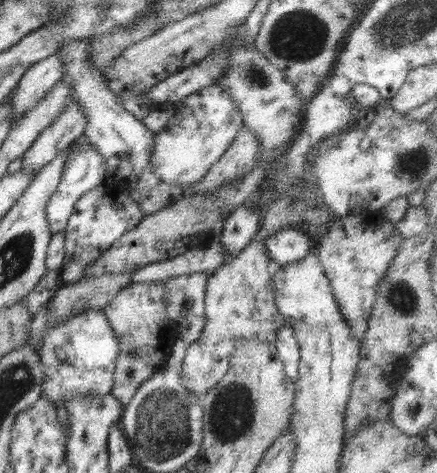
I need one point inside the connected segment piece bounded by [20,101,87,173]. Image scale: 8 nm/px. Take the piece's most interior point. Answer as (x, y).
(68, 127)

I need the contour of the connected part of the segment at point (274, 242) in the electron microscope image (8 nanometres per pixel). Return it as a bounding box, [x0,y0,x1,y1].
[266,228,315,266]

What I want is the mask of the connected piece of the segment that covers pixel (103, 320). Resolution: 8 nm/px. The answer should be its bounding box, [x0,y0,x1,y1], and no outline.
[27,301,120,410]

